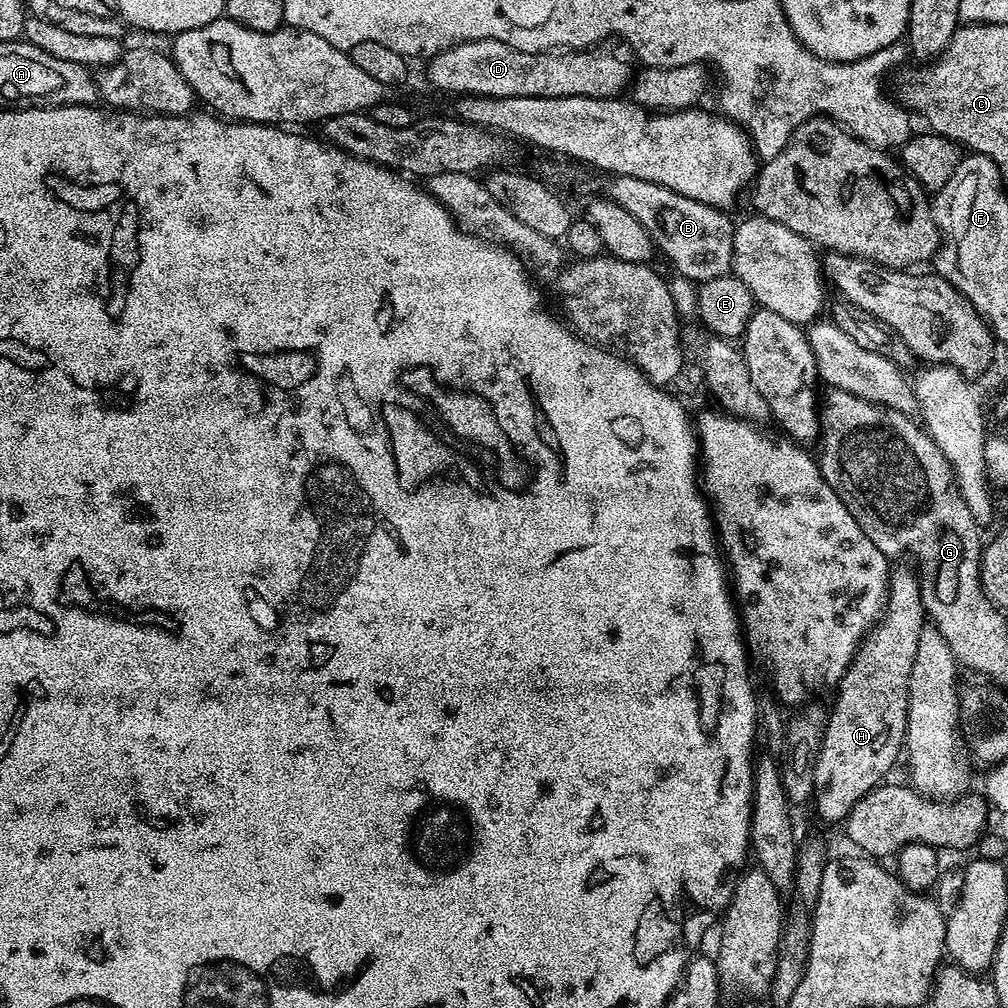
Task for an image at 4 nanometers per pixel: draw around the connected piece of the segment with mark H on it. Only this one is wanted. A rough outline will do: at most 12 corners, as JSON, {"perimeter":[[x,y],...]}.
{"perimeter":[[891,573],[883,614],[836,686],[812,797],[828,822],[905,747],[926,623]]}

